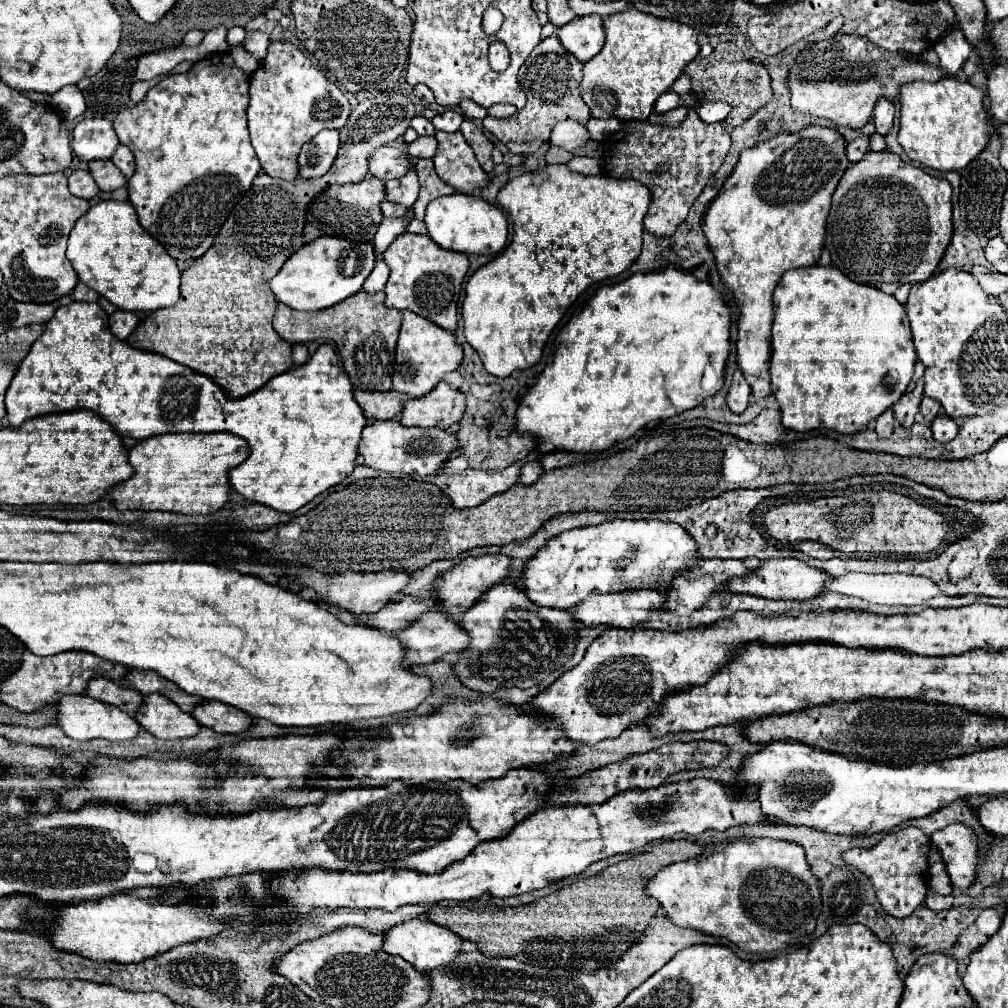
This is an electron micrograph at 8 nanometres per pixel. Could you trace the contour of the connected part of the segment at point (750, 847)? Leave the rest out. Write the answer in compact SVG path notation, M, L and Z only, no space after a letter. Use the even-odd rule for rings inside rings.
M734 839L724 849L690 861L680 861L658 871L646 885L646 893L654 897L666 915L678 927L698 929L714 937L726 937L746 953L774 953L790 945L792 937L810 935L820 913L820 883L814 877L806 855L798 843L774 839Z

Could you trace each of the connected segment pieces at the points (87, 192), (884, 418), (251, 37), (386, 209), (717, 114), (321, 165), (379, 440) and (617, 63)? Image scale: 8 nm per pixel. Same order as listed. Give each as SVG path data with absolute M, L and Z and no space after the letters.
M84 169L72 171L72 175L68 177L68 189L72 195L82 197L82 199L92 199L98 193L98 185L94 183L92 175Z
M888 409L888 411L884 411L878 419L876 419L876 433L880 435L880 437L890 437L892 435L892 431L894 431L894 415L892 415L892 411Z
M252 31L252 33L248 33L246 39L244 39L244 47L246 47L246 51L250 51L258 61L262 61L262 59L266 59L266 55L268 55L270 37L268 37L266 33L262 33L262 31Z
M382 201L382 215L384 217L400 217L400 215L404 215L404 211L406 211L406 207L402 207L402 205Z
M710 101L710 103L698 105L696 111L698 111L698 117L704 123L716 123L716 121L724 121L726 119L726 115L730 111L730 105L722 103L722 101Z
M334 129L320 131L312 141L308 141L300 155L298 155L298 169L300 177L304 179L318 179L326 175L332 167L336 153L340 147L340 133Z
M396 419L390 421L376 421L364 427L358 455L360 463L380 469L380 471L394 471L394 473L408 473L408 475L432 475L436 473L448 459L452 451L458 449L454 439L454 431L442 429L418 429L418 427L402 427Z
M628 9L624 13L616 13L604 19L604 31L606 31L606 43L602 51L584 63L584 79L582 79L582 99L592 111L592 117L616 117L616 119L648 119L648 115L654 109L656 99L666 93L672 83L684 73L684 67L694 61L700 53L698 37L692 27L678 23L674 19L660 19L654 15L640 13L638 9Z

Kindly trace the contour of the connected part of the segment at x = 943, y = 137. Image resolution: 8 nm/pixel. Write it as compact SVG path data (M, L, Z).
M942 77L936 83L914 81L900 87L900 129L898 143L906 155L938 171L964 169L988 143L988 119L982 105L982 89L956 77Z

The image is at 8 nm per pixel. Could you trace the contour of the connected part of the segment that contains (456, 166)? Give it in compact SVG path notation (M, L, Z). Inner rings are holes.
M436 131L438 151L434 155L434 167L438 177L454 187L454 191L474 195L490 185L492 177L478 165L472 147L466 143L460 131L442 133Z

